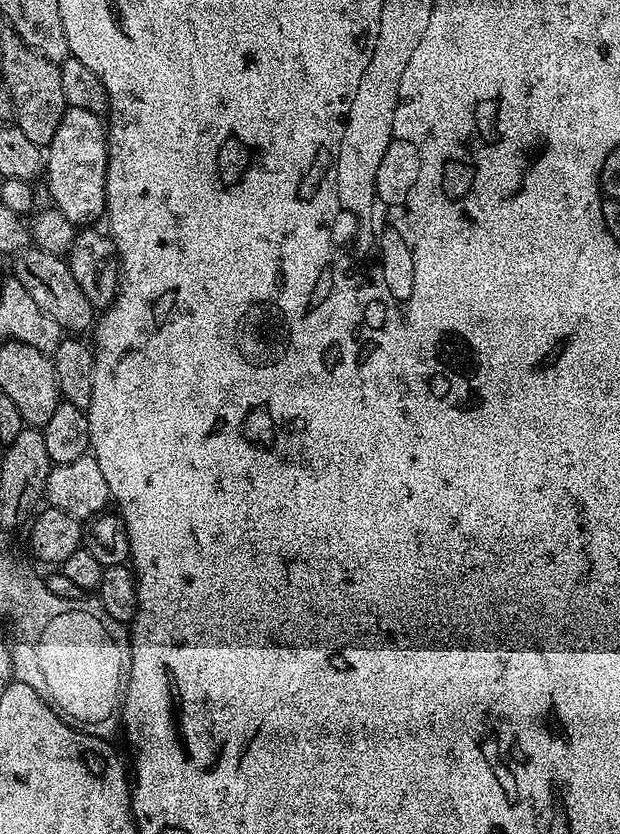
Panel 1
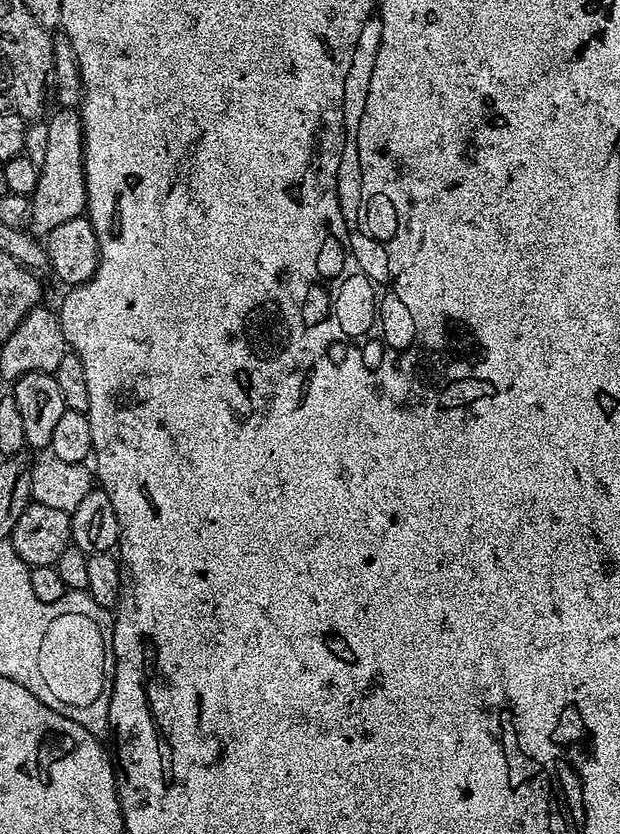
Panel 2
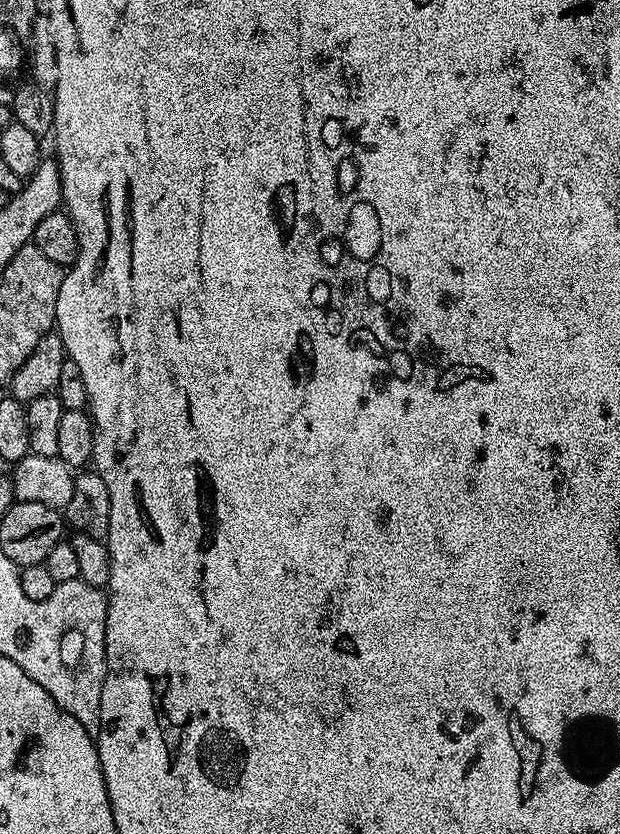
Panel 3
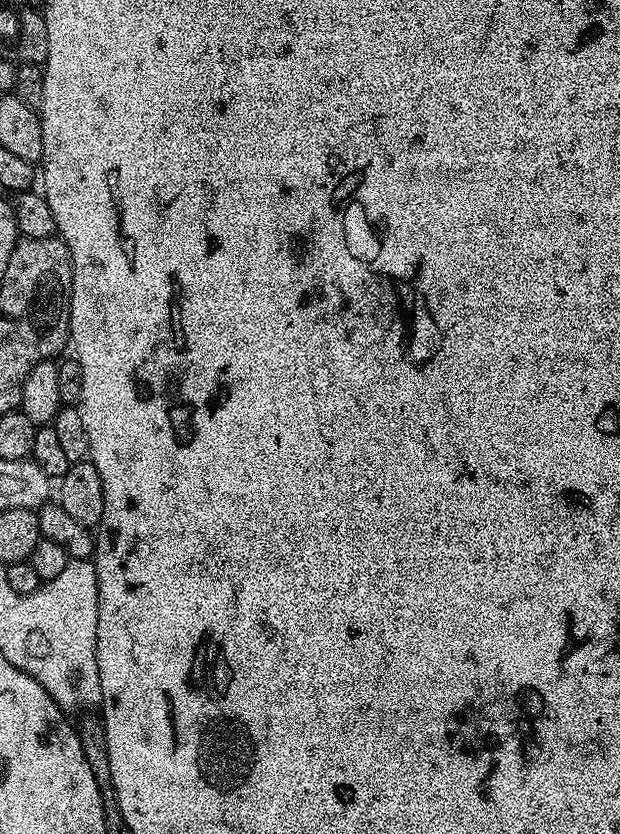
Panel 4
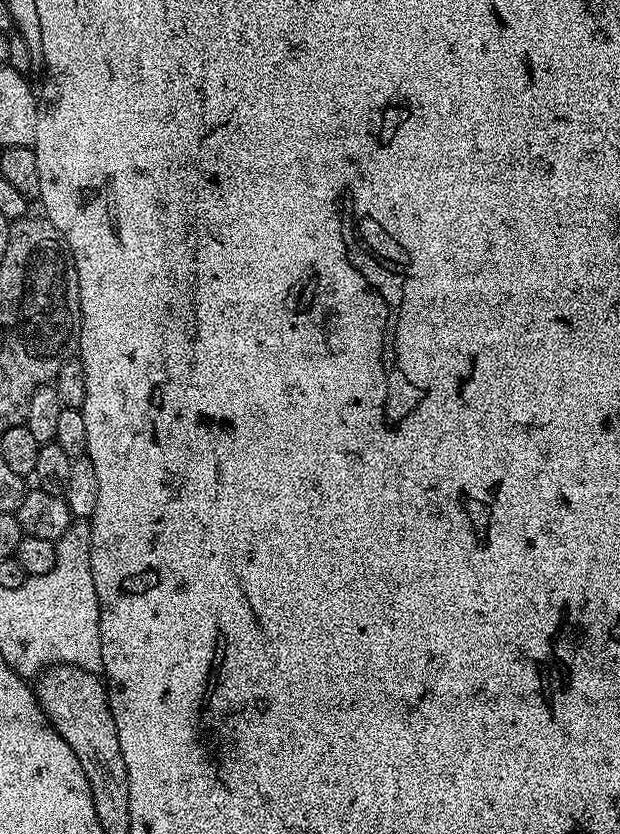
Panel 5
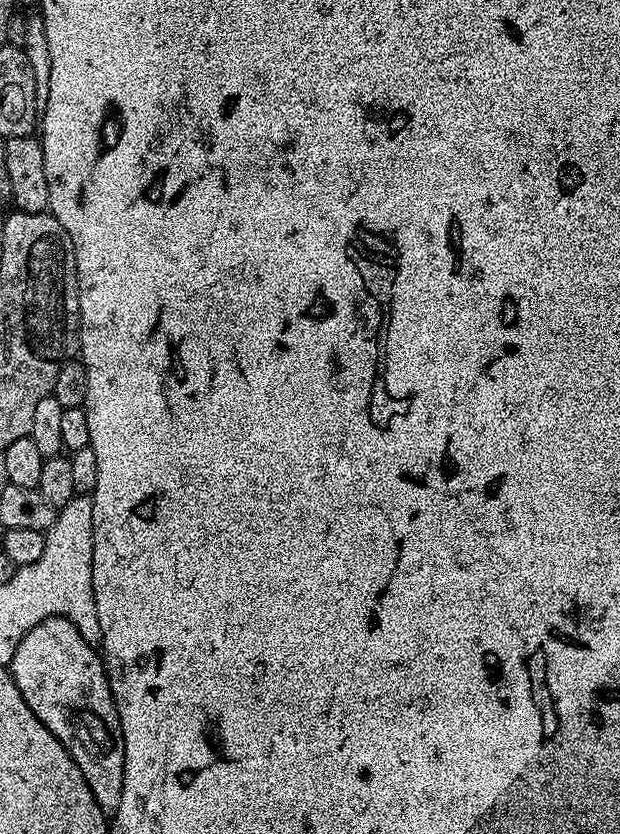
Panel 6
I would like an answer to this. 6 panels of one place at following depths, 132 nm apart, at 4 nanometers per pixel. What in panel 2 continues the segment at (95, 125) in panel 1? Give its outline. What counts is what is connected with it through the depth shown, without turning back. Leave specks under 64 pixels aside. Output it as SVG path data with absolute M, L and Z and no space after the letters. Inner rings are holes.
M57 107L55 111L46 120L49 128L46 159L39 169L38 186L30 197L30 231L37 238L47 237L48 232L54 230L54 226L62 226L62 222L70 222L70 218L85 215L88 206L84 177L84 127L80 121L80 113L75 108Z

